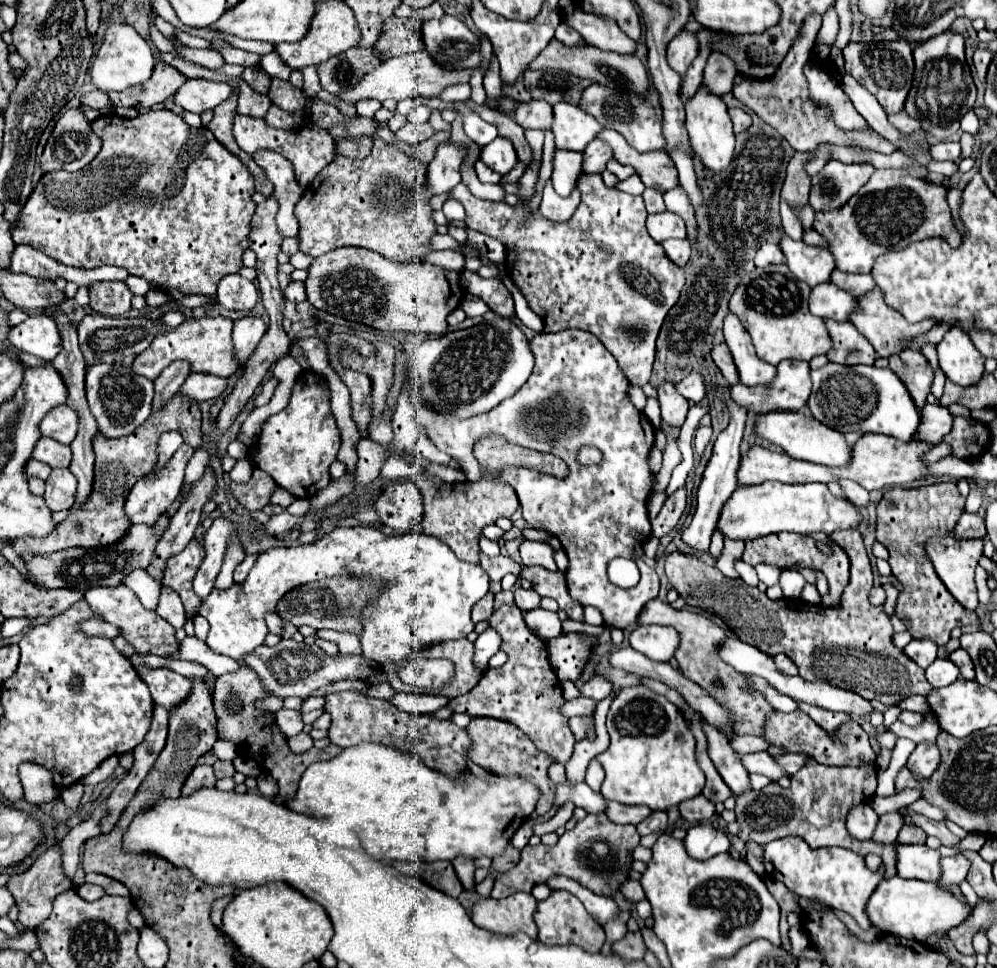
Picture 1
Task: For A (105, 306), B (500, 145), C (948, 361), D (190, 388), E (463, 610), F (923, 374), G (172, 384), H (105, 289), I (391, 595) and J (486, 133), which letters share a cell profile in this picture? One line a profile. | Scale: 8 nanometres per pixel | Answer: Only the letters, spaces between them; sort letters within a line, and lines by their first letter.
A H
B
C
D
E I
F
G
J

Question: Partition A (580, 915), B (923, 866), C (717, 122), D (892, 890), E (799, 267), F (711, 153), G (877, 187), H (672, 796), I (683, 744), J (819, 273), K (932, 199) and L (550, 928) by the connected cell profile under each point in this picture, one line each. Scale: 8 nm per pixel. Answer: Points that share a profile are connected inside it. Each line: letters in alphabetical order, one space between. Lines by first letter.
A L
B
C F
D
E J
G K
H I

